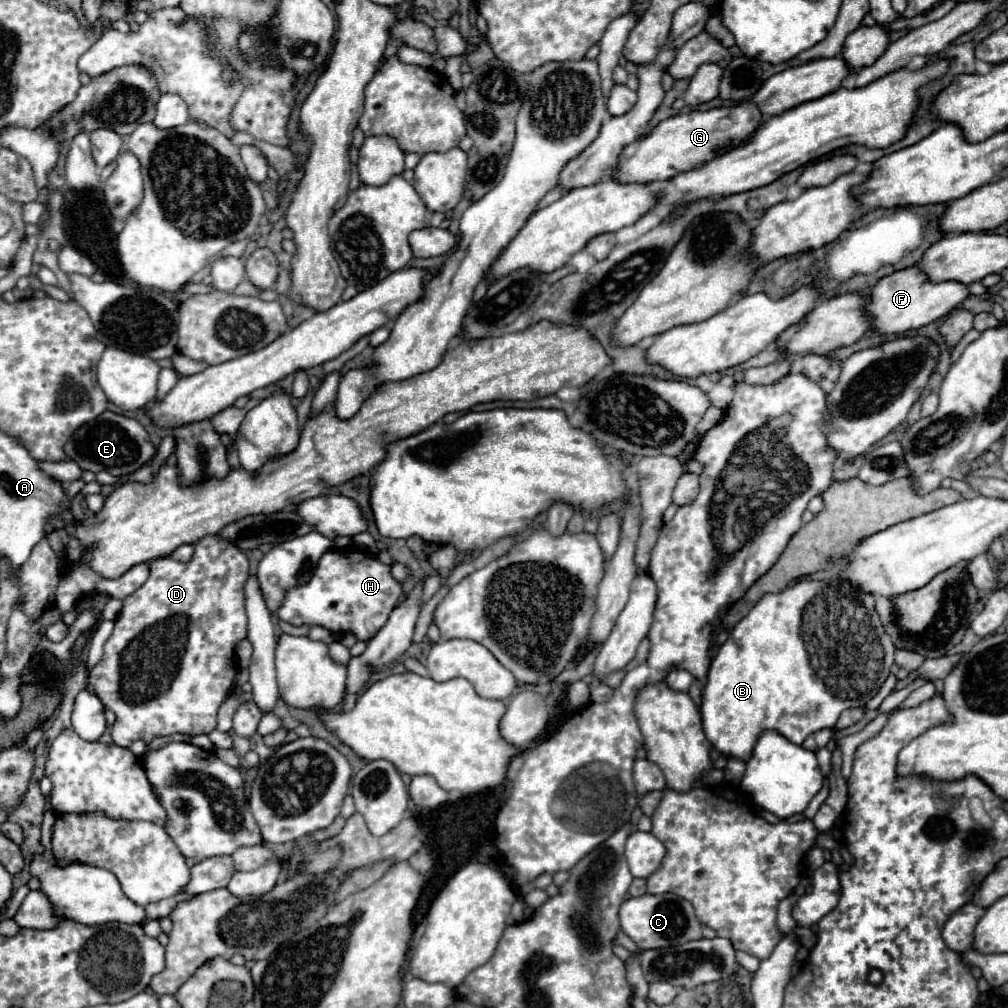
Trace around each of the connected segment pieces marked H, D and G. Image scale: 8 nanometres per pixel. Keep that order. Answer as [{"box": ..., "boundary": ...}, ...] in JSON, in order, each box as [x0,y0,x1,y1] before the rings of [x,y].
[{"box":[278,548,404,642],"boundary":[[[358,548],[328,550],[312,580],[304,586],[286,592],[284,604],[278,608],[280,620],[294,626],[324,626],[334,634],[352,634],[356,640],[368,642],[388,622],[392,608],[396,608],[404,590],[390,572],[390,564],[380,562]]]},{"box":[88,534,248,748],"boundary":[[[218,534],[200,538],[194,544],[190,562],[178,562],[170,556],[150,562],[150,578],[124,600],[114,632],[104,644],[104,656],[88,676],[96,696],[116,714],[112,740],[118,746],[126,748],[134,740],[152,742],[156,736],[176,732],[188,736],[210,734],[216,728],[218,708],[230,696],[238,674],[234,648],[246,638],[244,582],[248,566],[246,552],[236,548],[236,544],[228,544],[228,540],[220,540]]]},{"box":[612,102,762,184],"boundary":[[[740,102],[736,106],[720,106],[708,112],[688,112],[672,116],[660,122],[650,134],[640,136],[628,144],[620,158],[612,178],[618,184],[648,184],[656,180],[670,180],[672,176],[698,168],[712,160],[718,152],[744,142],[758,126],[762,116],[752,102]]]}]

